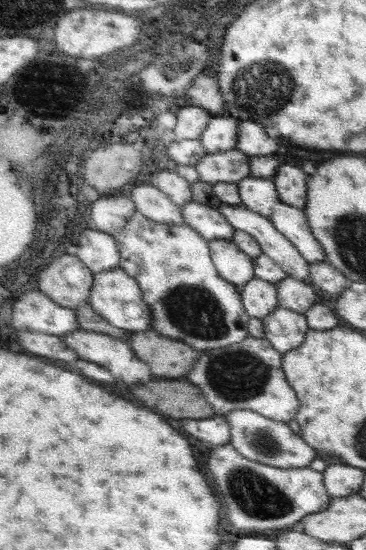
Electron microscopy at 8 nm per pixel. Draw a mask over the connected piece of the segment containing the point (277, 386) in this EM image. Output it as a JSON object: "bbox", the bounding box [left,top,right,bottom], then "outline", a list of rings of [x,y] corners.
{"bbox":[184,336,298,424],"outline":[[[246,336],[238,344],[198,352],[198,358],[188,374],[184,374],[184,380],[202,392],[204,402],[216,416],[226,416],[234,410],[250,410],[258,416],[284,424],[296,418],[298,402],[290,386],[284,382],[282,354],[276,352],[264,338]]]}

